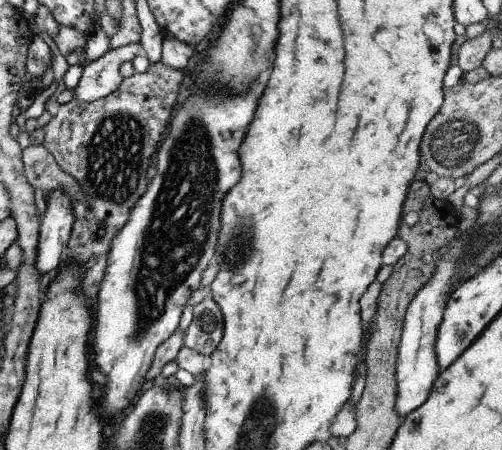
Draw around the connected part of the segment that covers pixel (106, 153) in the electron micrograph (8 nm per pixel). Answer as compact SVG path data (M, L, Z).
M161 61L151 63L145 72L124 77L119 86L107 96L89 102L73 98L69 102L61 103L56 114L42 126L44 136L41 145L49 154L55 156L59 168L67 173L67 176L71 176L84 192L83 201L70 200L74 221L61 265L77 265L81 268L80 292L85 298L97 294L97 286L105 274L110 242L127 222L131 208L147 188L145 172L149 168L149 158L161 143L163 130L168 128L173 104L177 100L177 90L183 80L181 71Z

